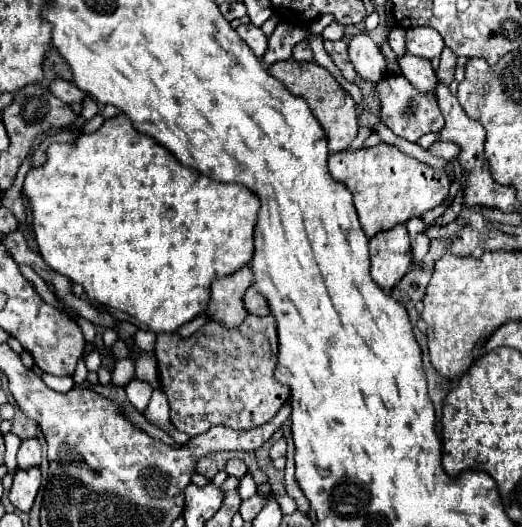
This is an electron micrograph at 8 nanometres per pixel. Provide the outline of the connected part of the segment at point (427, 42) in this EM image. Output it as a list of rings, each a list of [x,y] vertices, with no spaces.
[[[411,27],[407,29],[407,51],[421,55],[425,59],[439,57],[443,51],[443,37],[431,27]]]

